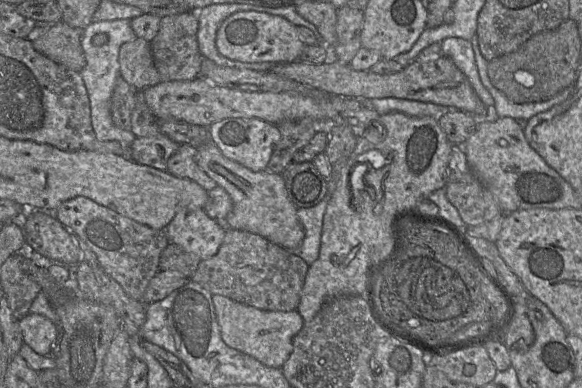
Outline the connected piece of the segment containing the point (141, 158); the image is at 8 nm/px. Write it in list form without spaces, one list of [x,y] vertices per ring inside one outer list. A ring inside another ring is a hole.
[[[163,133],[137,137],[130,145],[131,159],[136,163],[166,171],[167,161],[178,150],[180,144]]]

